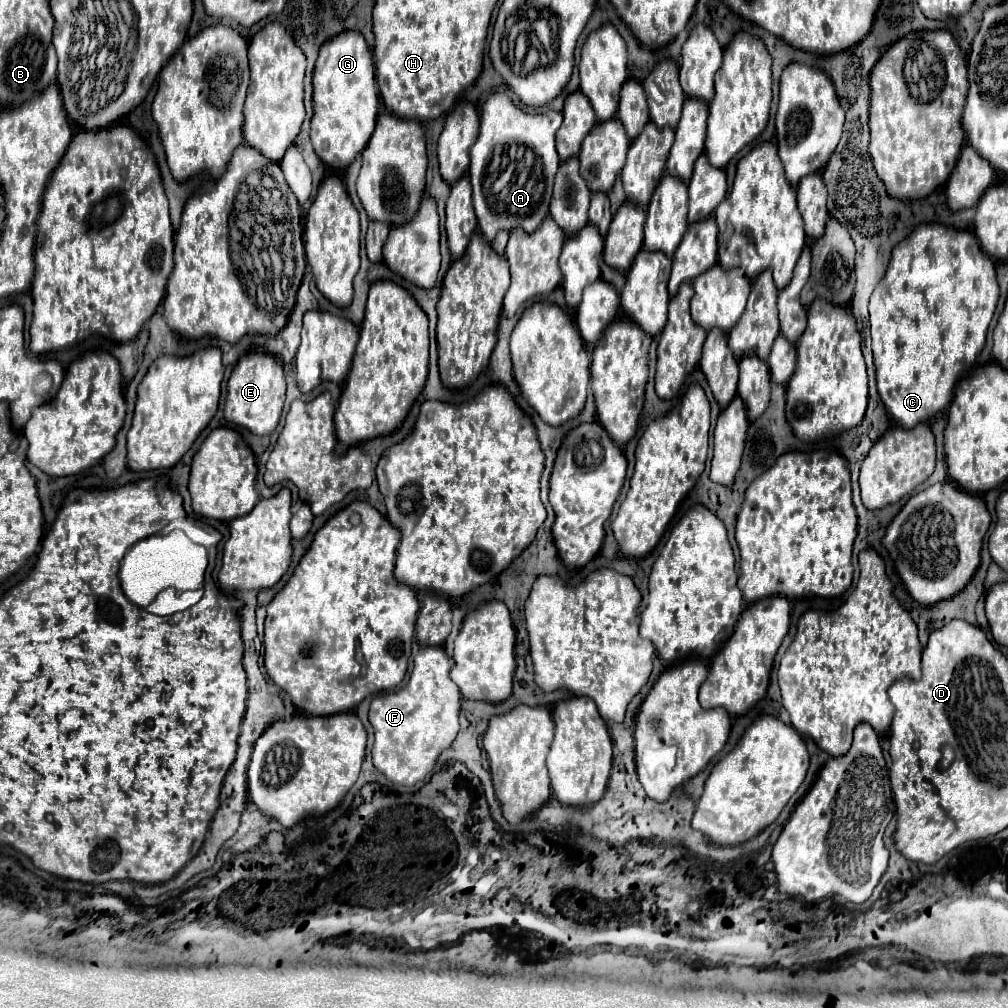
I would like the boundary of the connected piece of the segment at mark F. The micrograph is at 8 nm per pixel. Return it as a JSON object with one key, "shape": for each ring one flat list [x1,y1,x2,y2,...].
{"shape":[[422,647,414,657,408,683,388,695,378,695,370,703,370,723,374,727,372,759,376,769,394,783,414,785,436,765,440,753,458,735,460,691,450,679,452,659,442,647]]}

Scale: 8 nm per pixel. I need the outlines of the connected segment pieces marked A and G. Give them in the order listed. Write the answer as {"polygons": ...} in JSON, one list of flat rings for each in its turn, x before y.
{"polygons":[[[494,93,486,99,486,103,480,109,480,133,476,143,470,151,470,183,472,183,472,201,478,215,478,227,482,235,492,243,494,235,502,229,524,229,528,233,534,233,544,217,548,215,550,199,552,199,552,185,554,175,558,171,560,159,554,147,554,135,558,127,562,125,562,113,558,111,546,111,546,113,524,113,520,107,516,107,510,97,504,93]],[[344,31,320,47,314,69,314,117,310,139,316,155,334,169,348,167,368,145,378,117,374,55,358,31]]]}

